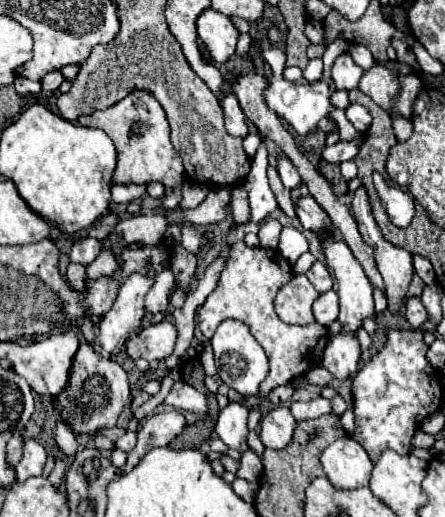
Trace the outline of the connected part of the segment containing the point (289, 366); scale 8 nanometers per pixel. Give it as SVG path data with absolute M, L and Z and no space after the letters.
M237 242L231 246L233 252L227 260L225 270L221 272L221 280L217 288L207 296L203 302L199 314L197 314L197 324L203 332L203 336L209 340L219 326L219 322L227 318L239 318L247 322L251 328L253 336L257 342L265 348L267 358L269 358L269 374L259 386L259 398L263 398L271 388L289 384L297 376L305 374L307 370L319 366L323 348L327 344L327 328L321 324L309 324L309 326L291 326L285 324L273 308L277 290L293 278L291 264L277 252L277 250L265 250L265 248L247 248L243 242Z

